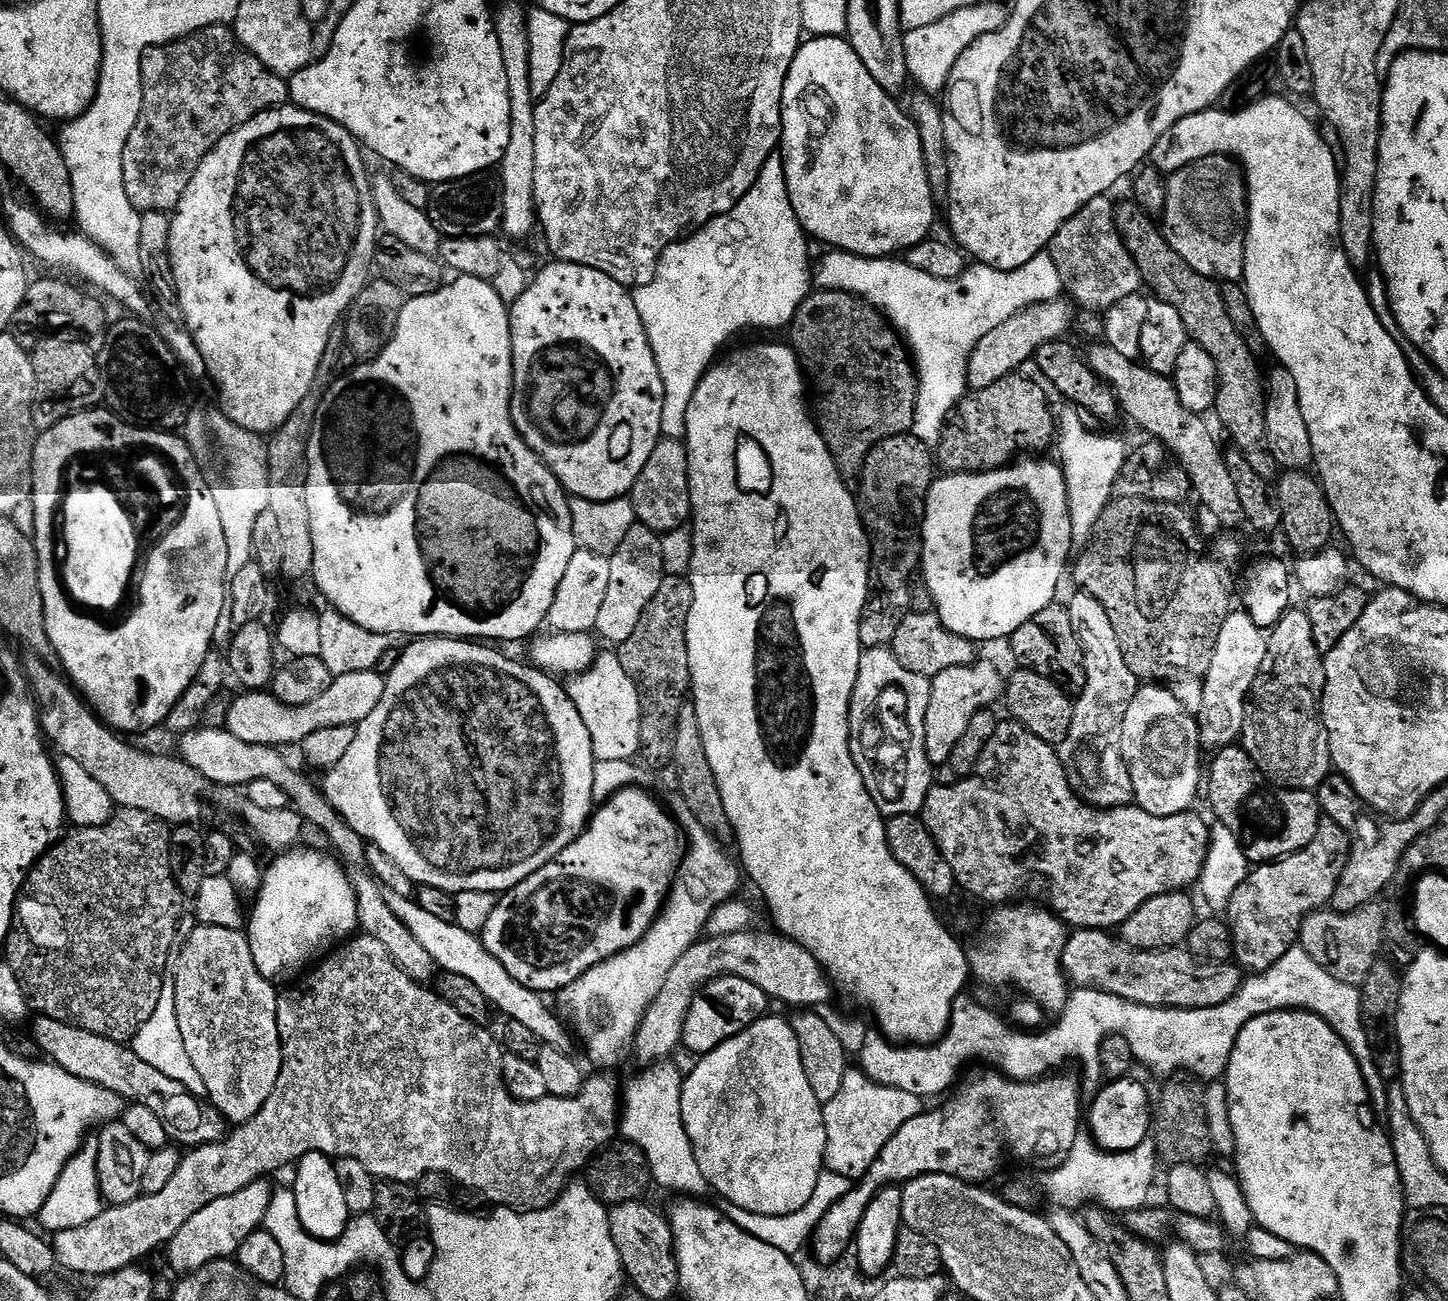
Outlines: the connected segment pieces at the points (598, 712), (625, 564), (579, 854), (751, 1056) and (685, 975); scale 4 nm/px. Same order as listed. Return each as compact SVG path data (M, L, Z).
M601 651L593 661L591 670L581 673L578 680L581 680L581 688L586 696L586 706L576 691L569 689L567 697L576 709L580 720L586 726L588 736L592 741L599 739L597 728L606 736L610 737L608 751L602 754L605 760L631 761L632 755L640 752L640 729L637 721L632 721L632 704L637 701L636 684L628 677L626 670L622 670L622 662L615 651Z
M633 526L629 532L619 537L616 549L608 561L608 585L604 595L604 607L596 618L595 635L601 641L609 640L609 645L619 646L634 630L638 622L640 612L654 598L654 594L660 589L662 568L658 563L658 552L652 548L653 533L640 526Z
M629 786L607 797L604 805L601 808L599 805L591 813L586 827L571 844L517 886L518 899L536 892L536 897L528 896L528 900L534 901L540 908L540 928L536 928L536 936L532 936L532 908L528 908L528 916L524 916L524 924L528 924L528 956L532 956L533 952L548 952L548 956L540 956L540 964L536 964L535 968L533 960L526 961L533 973L554 978L564 975L569 981L576 980L596 964L634 945L653 927L662 908L662 898L669 895L672 874L675 868L677 871L682 858L682 832L677 821L675 824L671 820L673 817L664 808L665 813L660 809L654 797L638 789Z
M773 1014L765 1015L763 1018L754 1021L746 1030L742 1030L736 1036L731 1036L726 1042L722 1042L712 1052L699 1057L692 1068L692 1073L682 1080L680 1090L680 1117L684 1123L684 1135L690 1138L694 1158L698 1162L698 1170L706 1178L709 1189L717 1192L729 1205L741 1207L745 1214L753 1217L760 1216L789 1216L797 1212L810 1198L810 1194L816 1189L816 1183L824 1164L824 1126L822 1123L822 1104L817 1100L816 1093L812 1090L812 1081L808 1073L804 1071L804 1057L800 1054L800 1042L795 1034Z
M749 930L738 934L708 936L697 940L688 947L672 963L666 978L663 980L660 992L649 1005L639 1027L636 1029L636 1034L632 1038L635 1056L640 1061L646 1062L645 1064L654 1064L660 1062L656 1060L662 1059L663 1056L670 1055L676 1046L678 1048L683 1041L685 1018L692 1008L696 993L707 982L723 976L737 977L739 980L748 981L752 985L758 986L775 1003L776 1001L784 1002L793 1004L796 1008L811 1008L811 1010L819 1005L827 1005L832 1000L830 999L831 996L834 996L834 989L820 964L812 957L812 954L785 937L778 934L771 935L754 935L754 932Z

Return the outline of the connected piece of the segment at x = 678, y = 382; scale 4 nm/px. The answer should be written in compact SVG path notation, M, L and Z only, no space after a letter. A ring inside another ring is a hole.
M772 162L765 163L760 169L755 184L748 193L739 197L731 208L721 211L719 216L709 220L703 228L691 233L687 238L667 245L659 253L657 272L652 281L634 292L634 312L640 316L639 327L652 345L652 357L656 359L656 375L659 383L664 383L662 407L660 409L660 431L665 437L680 438L684 435L684 415L688 409L688 399L696 389L696 383L712 367L717 359L716 351L735 334L739 328L784 328L791 325L798 306L810 291L810 260L808 264L809 237L796 220L792 203L788 201L788 187L784 181L784 169ZM707 264L713 264L720 277L700 271ZM704 284L724 288L728 296L752 296L752 308L727 300L724 296L703 296Z

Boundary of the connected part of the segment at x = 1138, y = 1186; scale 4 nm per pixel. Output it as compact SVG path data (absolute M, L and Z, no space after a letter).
M1145 1137L1135 1152L1105 1152L1095 1145L1089 1145L1073 1145L1070 1155L1059 1165L1060 1172L1054 1168L1043 1175L1042 1186L1047 1198L1054 1204L1052 1206L1058 1210L1074 1212L1093 1204L1108 1212L1121 1214L1145 1207L1151 1197L1152 1185L1156 1180L1154 1172L1158 1165L1153 1139Z

